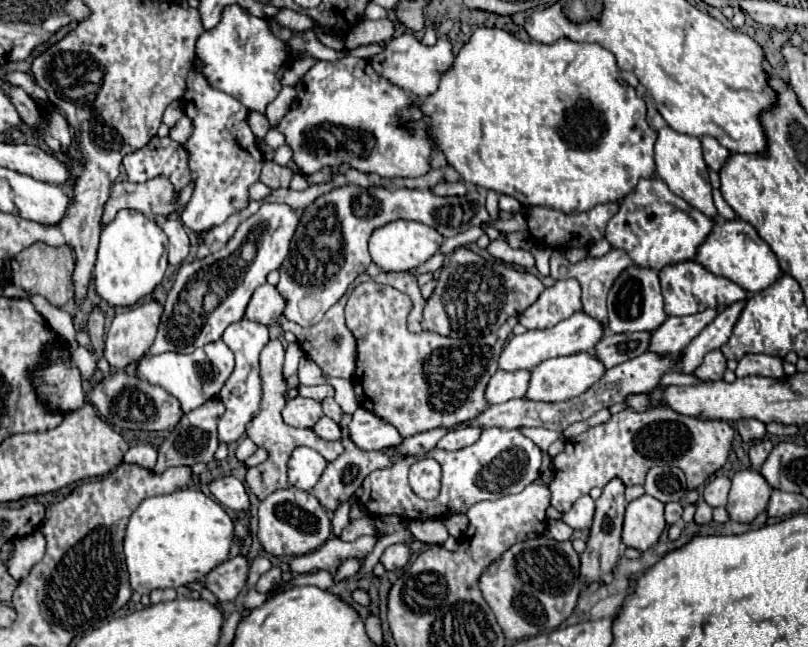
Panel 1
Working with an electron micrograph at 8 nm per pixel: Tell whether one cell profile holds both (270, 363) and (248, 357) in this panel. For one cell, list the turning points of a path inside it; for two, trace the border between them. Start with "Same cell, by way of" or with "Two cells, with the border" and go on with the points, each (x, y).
Two cells, with the border (246, 435), (249, 422), (259, 413), (262, 400), (260, 353), (272, 337)

